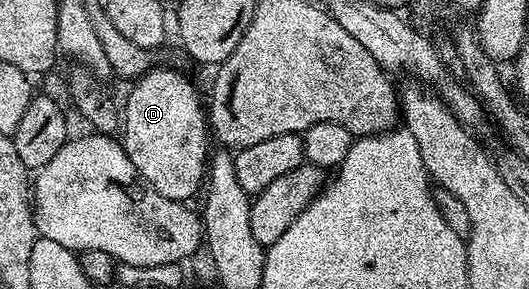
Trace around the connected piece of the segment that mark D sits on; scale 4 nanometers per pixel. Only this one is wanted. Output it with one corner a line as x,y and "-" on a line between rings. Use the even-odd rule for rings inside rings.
153,69
147,75
141,76
133,87
136,88
129,93
124,111
122,107
122,146
125,153
130,157
130,161
134,161
134,169
138,169
140,176
159,195
167,199
191,200
191,195
200,186
200,190
205,186
206,172
210,167
210,124
206,118
205,104
202,99
200,103
200,95
195,87
176,71

